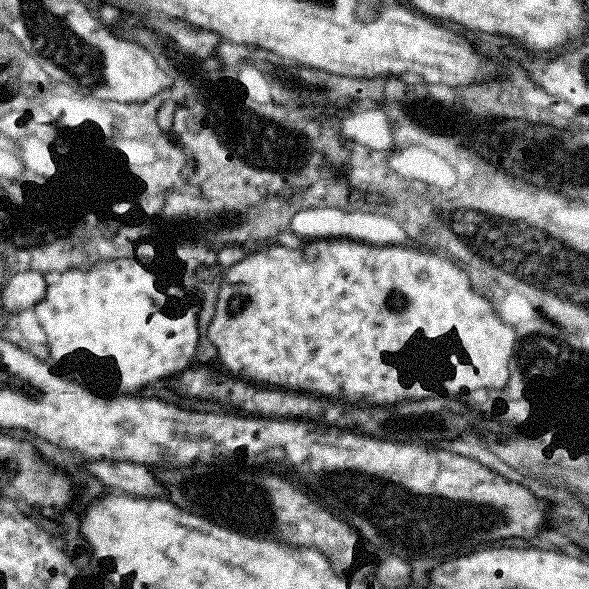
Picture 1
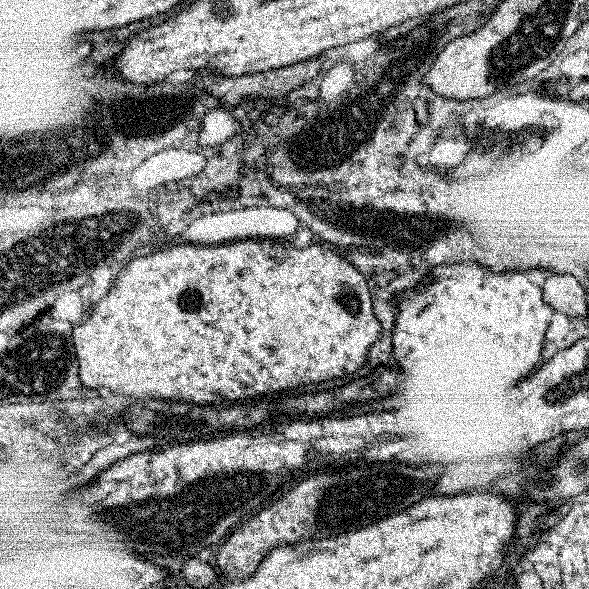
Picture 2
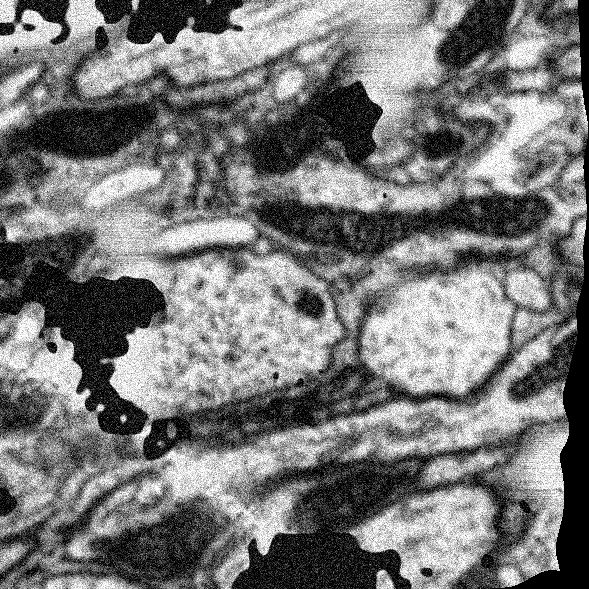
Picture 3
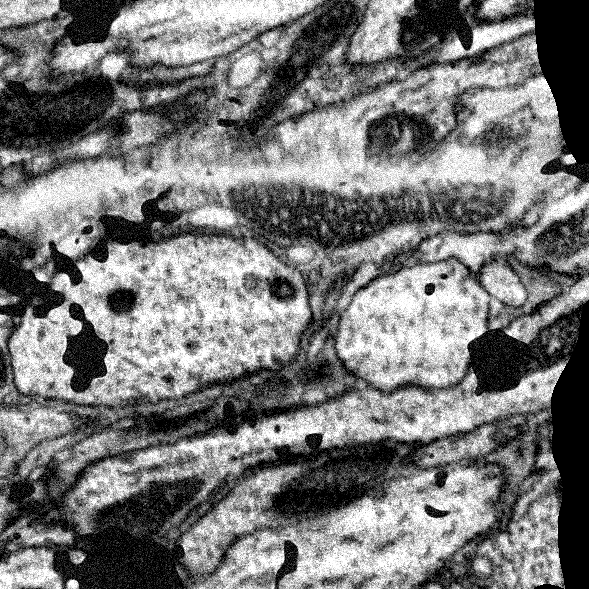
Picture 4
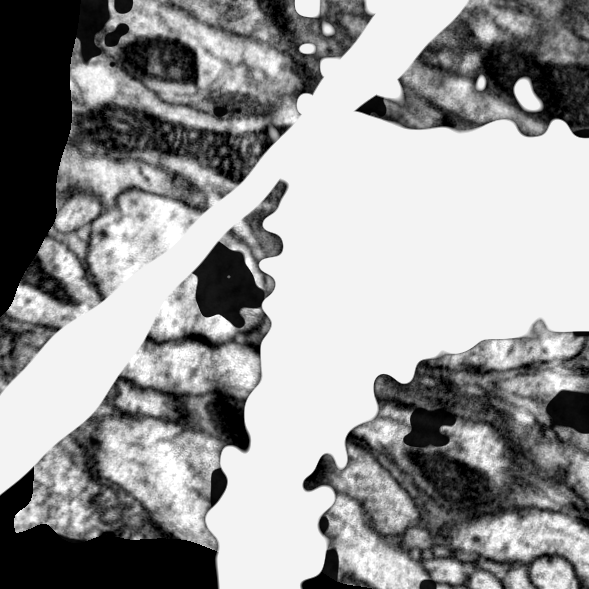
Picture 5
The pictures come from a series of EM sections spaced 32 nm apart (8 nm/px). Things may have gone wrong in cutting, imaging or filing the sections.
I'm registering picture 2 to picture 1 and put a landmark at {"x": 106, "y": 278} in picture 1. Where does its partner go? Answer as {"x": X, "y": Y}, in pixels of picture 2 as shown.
{"x": 482, "y": 278}

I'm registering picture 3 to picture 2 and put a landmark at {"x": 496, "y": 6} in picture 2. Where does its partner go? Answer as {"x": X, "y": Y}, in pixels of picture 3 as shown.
{"x": 440, "y": 2}

